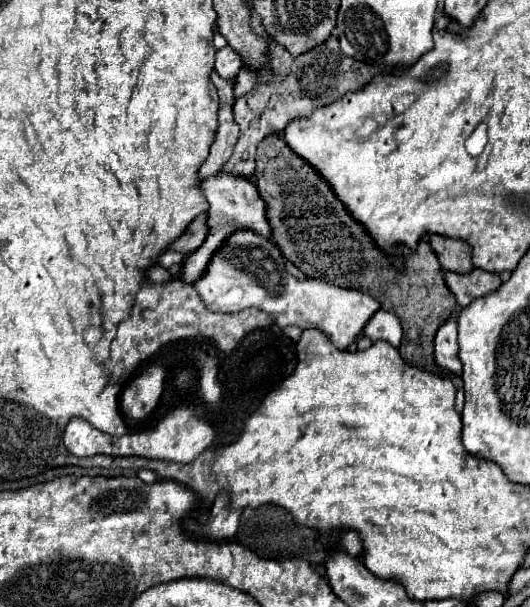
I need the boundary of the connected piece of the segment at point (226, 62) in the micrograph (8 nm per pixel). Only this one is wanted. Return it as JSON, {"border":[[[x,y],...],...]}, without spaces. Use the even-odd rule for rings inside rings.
{"border":[[[226,45],[220,51],[216,51],[216,65],[214,67],[222,77],[236,77],[236,73],[242,67],[242,57],[230,45]]]}

